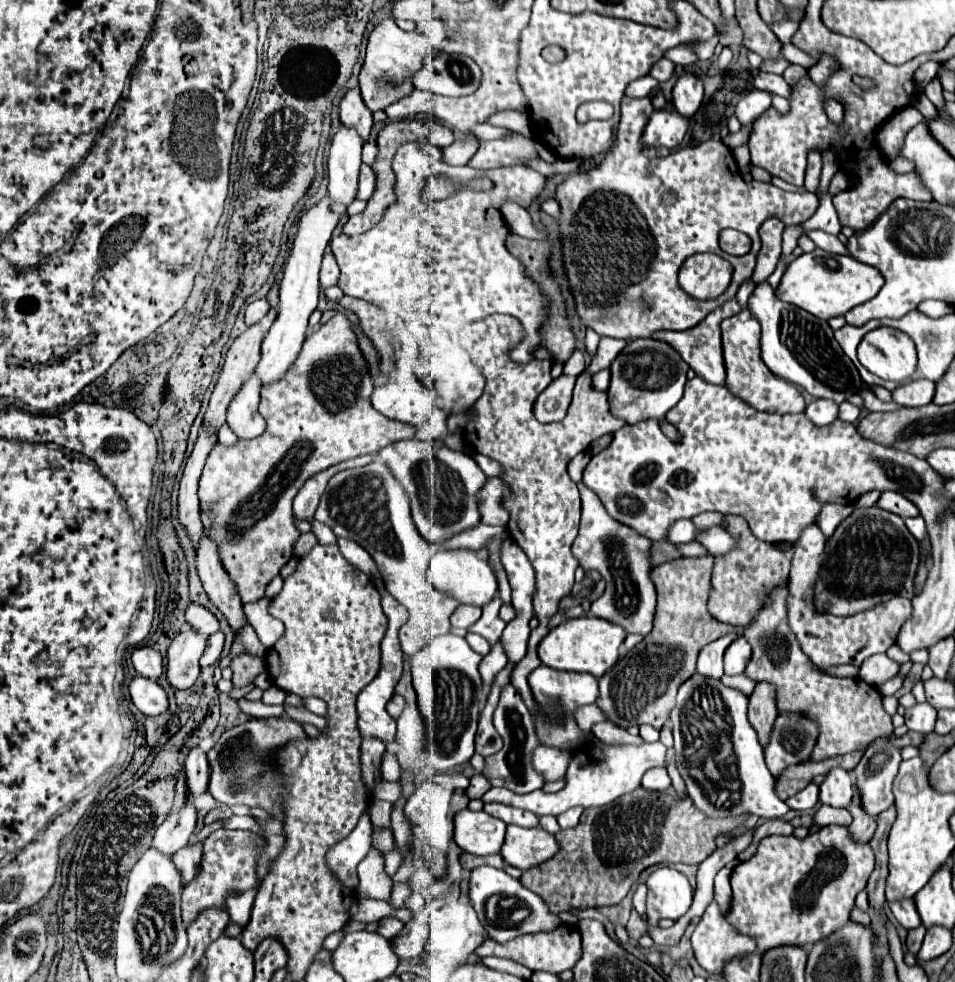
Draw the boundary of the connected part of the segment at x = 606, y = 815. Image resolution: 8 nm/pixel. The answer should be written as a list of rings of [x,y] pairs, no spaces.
[[[637,788],[635,792],[625,794],[603,808],[587,808],[581,816],[579,826],[557,832],[557,842],[561,850],[551,860],[525,870],[521,882],[529,890],[543,896],[551,912],[571,912],[571,910],[619,904],[645,868],[653,864],[675,864],[675,862],[701,864],[709,854],[715,852],[715,838],[719,834],[725,834],[741,826],[743,818],[745,816],[737,816],[731,820],[711,820],[703,812],[699,812],[689,798],[685,800],[679,798],[675,790],[667,794],[659,794],[659,792],[647,792],[645,788]]]

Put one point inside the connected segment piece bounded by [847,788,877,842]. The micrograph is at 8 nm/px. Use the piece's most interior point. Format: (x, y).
(862, 828)

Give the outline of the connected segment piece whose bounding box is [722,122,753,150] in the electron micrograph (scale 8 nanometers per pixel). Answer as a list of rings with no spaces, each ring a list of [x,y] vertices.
[[[751,122],[751,124],[741,126],[741,130],[739,130],[739,132],[735,132],[735,134],[727,134],[727,136],[722,139],[723,144],[725,144],[727,148],[731,148],[731,150],[733,150],[733,148],[737,148],[737,146],[743,146],[743,144],[747,144],[747,140],[749,140],[751,132],[753,132],[753,122]]]

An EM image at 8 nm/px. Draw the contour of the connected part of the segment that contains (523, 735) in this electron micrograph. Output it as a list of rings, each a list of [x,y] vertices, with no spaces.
[[[511,684],[503,686],[499,706],[493,716],[493,724],[503,738],[503,748],[501,748],[501,752],[485,758],[487,766],[483,770],[483,776],[493,786],[505,786],[507,790],[511,790],[515,794],[527,794],[537,788],[543,788],[543,776],[539,776],[539,772],[535,772],[535,768],[531,768],[531,752],[535,752],[535,748],[541,746],[539,738],[535,736],[535,724],[533,724],[533,718],[531,718],[527,706],[523,704],[519,692]]]

